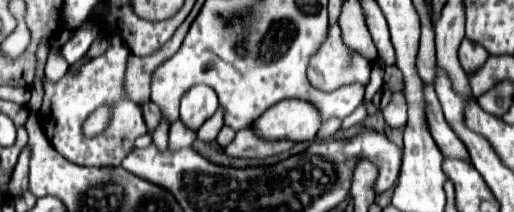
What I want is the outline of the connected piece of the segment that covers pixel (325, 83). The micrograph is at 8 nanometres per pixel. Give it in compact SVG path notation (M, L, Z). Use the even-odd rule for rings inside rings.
M330 23L328 39L308 63L308 81L320 91L334 91L348 83L368 85L372 63L352 53L340 39L338 23Z

